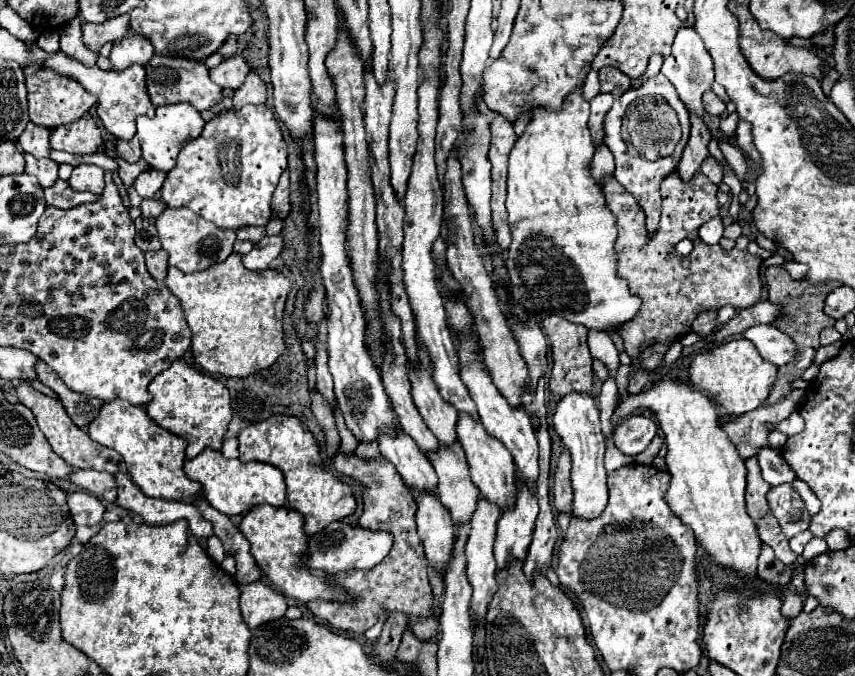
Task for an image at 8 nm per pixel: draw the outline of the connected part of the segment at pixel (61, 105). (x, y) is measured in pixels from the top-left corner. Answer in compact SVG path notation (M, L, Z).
M37 71L35 75L27 77L27 91L29 91L29 117L33 123L43 127L57 127L73 123L75 119L81 119L89 113L91 107L95 107L95 95L91 95L87 89L81 87L81 83L75 83L75 79L67 79L67 75L59 75L57 71Z

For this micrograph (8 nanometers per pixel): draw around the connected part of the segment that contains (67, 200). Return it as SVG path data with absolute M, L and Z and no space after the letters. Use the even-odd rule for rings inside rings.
M57 181L53 187L44 189L44 197L51 207L57 209L69 209L69 207L77 207L81 203L89 203L95 201L95 195L87 195L87 193L75 193L67 181ZM79 195L79 197L77 197Z

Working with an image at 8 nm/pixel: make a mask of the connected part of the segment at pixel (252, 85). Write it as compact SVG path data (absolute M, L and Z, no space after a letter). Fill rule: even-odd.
M249 73L245 83L233 95L233 107L235 109L241 109L241 107L245 107L249 103L253 103L253 105L261 103L263 105L265 101L267 101L267 87L259 79L257 73Z

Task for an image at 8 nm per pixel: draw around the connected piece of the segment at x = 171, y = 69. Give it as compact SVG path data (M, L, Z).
M155 55L145 65L145 69L147 69L147 89L151 95L151 103L155 107L173 105L173 103L191 103L201 113L201 111L209 111L213 103L223 99L223 89L209 79L209 69L201 61Z

